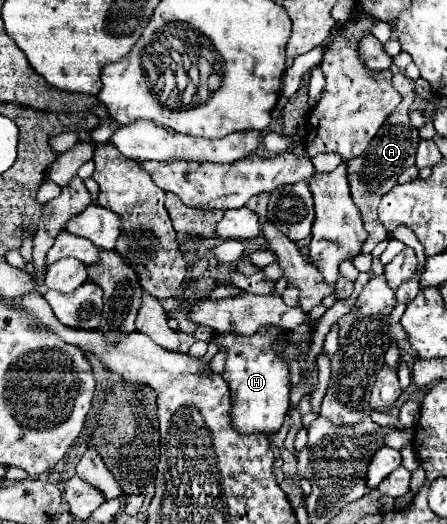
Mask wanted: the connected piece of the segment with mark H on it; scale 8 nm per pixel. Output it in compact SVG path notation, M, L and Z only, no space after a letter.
M266 328L260 330L258 334L250 336L250 338L238 338L234 340L232 336L222 336L222 348L228 350L228 360L226 360L226 368L224 368L224 380L230 386L230 416L232 416L232 428L242 434L242 436L250 436L250 434L272 434L278 432L284 416L290 408L290 378L288 378L288 366L278 358L278 354L270 348L270 344L274 342L274 338L278 338L280 334L284 334L282 328Z

